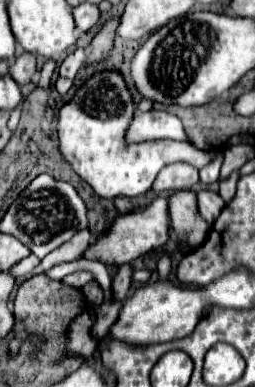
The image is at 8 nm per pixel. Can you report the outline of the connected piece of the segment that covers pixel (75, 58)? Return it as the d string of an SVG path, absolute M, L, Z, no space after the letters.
M74 49L60 65L60 77L68 77L68 79L74 79L76 73L80 71L80 67L84 65L84 59L86 59L86 51L84 49Z

